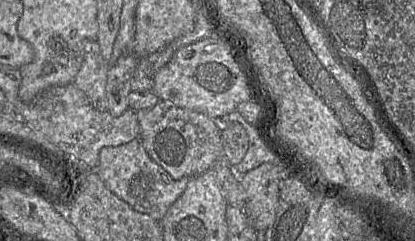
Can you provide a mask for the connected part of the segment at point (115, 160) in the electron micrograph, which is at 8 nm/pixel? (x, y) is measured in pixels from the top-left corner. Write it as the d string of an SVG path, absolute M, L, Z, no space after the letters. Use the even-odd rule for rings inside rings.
M140 137L119 146L103 147L95 169L105 186L137 212L161 222L170 206L182 195L190 178L173 179L148 155Z

